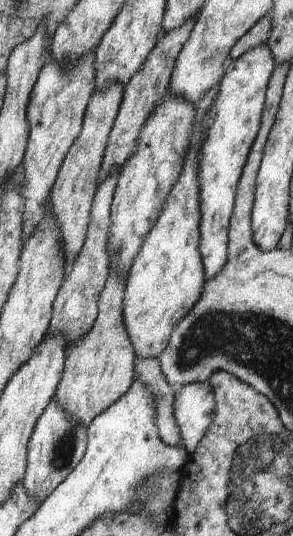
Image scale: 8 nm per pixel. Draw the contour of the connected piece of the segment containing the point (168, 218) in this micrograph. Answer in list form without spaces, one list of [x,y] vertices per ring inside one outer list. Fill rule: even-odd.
[[[218,84],[210,87],[198,101],[198,107],[193,109],[192,133],[188,137],[188,151],[184,156],[180,175],[172,185],[172,189],[168,191],[164,199],[164,207],[154,227],[146,233],[142,247],[128,269],[122,299],[122,321],[135,359],[156,359],[166,349],[172,329],[198,301],[203,289],[204,270],[198,253],[200,201],[198,201],[198,181],[196,181],[198,175],[196,151],[202,145],[202,135],[200,135],[202,117],[206,115],[208,105],[212,105],[216,93],[218,93]]]

